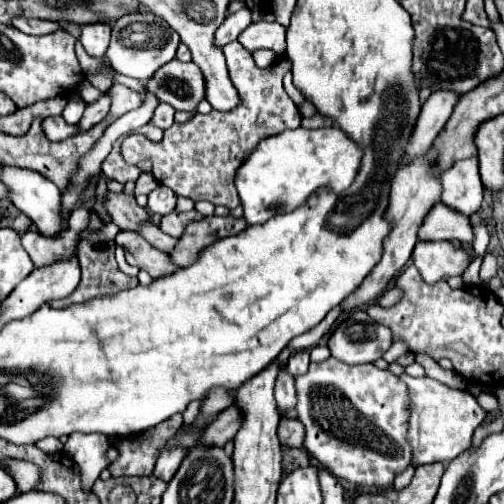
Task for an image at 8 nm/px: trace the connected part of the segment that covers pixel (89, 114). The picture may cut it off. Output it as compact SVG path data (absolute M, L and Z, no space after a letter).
M103 93L97 101L89 103L87 109L85 109L85 113L83 113L83 117L81 117L81 121L79 121L81 131L87 131L87 129L91 129L95 123L99 123L99 121L107 115L109 105L111 105L111 97L109 97L107 93Z

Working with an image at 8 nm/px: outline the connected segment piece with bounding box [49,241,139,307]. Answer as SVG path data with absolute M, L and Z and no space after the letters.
M87 241L79 243L79 265L81 265L81 283L77 285L77 289L65 297L65 299L57 299L57 301L49 301L51 307L67 307L71 303L83 303L85 299L93 299L99 295L113 295L115 291L127 289L127 287L135 287L139 285L137 277L127 277L119 271L117 261L115 261L115 243L107 243L103 245L103 249L99 249L99 245L91 245Z

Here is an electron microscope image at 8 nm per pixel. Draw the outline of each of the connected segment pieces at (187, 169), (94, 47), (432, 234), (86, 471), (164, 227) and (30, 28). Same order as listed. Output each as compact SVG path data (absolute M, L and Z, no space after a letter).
M229 43L223 47L227 57L229 77L239 93L241 103L231 111L211 111L207 115L193 115L185 123L173 123L165 129L159 143L151 143L147 137L135 133L123 141L123 157L127 163L135 165L141 159L153 155L155 179L171 187L177 195L185 195L193 201L207 199L215 205L225 205L229 209L239 205L235 191L235 171L243 159L257 147L257 143L269 135L277 135L285 129L297 129L301 125L301 115L293 99L283 89L283 75L289 71L291 63L273 63L267 69L259 69L249 57L249 51L241 43Z
M91 23L81 27L79 41L83 43L89 55L103 57L109 47L109 37L111 37L111 27L107 23Z
M437 203L423 227L419 229L419 239L421 241L441 241L441 239L447 239L447 241L459 241L459 243L473 243L475 235L473 235L473 227L469 223L469 217L461 215L459 211L443 205L443 203Z
M71 433L65 443L65 453L79 465L83 487L89 491L103 469L111 467L107 457L109 441L99 433Z
M171 211L167 215L161 217L161 223L159 223L159 229L171 237L179 237L183 233L183 227L187 225L187 221L191 219L201 219L203 215L199 211L189 211L189 213L179 213L179 211Z
M15 17L11 25L27 35L47 35L59 29L55 21L43 21L43 19L25 19L25 17Z

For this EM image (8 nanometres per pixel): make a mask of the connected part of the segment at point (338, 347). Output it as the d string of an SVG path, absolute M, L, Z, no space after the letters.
M357 309L345 321L339 323L339 327L329 337L327 347L329 347L329 351L335 359L339 359L347 365L373 363L375 359L379 359L391 347L391 331L385 325L379 325L377 321L373 321L365 311Z

